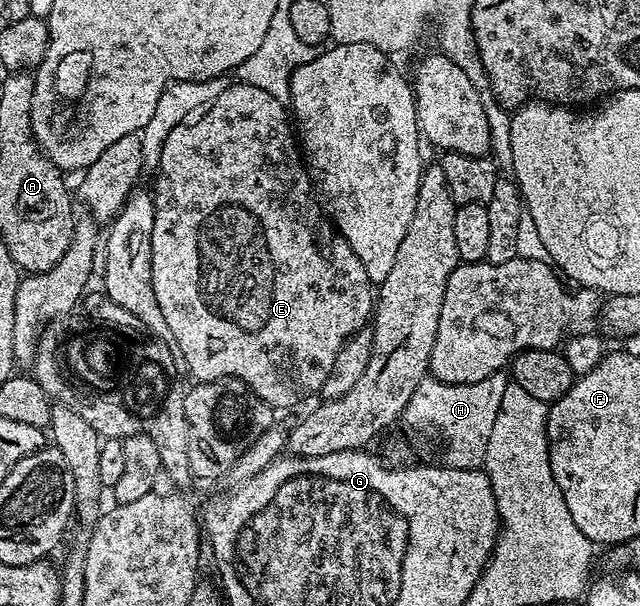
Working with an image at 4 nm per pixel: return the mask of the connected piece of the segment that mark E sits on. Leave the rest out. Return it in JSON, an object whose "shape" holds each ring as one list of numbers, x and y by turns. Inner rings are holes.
{"shape":[[239,80,233,81,226,92,222,92,222,96,214,96,210,104,194,108,194,112,182,119,182,124,177,124,170,131,170,136,166,136,166,144,162,144,162,156,155,174,156,190,152,194,154,296,158,300,158,308,162,308,162,316,166,316,170,332,174,332,174,345,182,348,183,365,188,365,193,379,196,382,213,382,219,378,237,378,248,385,267,406,273,408,292,406,307,394,315,395,322,388,344,342,369,325,374,314,374,283,366,276,362,260,354,256,354,248,350,248,350,244,332,225,314,197,312,179,285,103,274,100,274,96,270,96,270,92,262,92,262,88,254,88]]}

